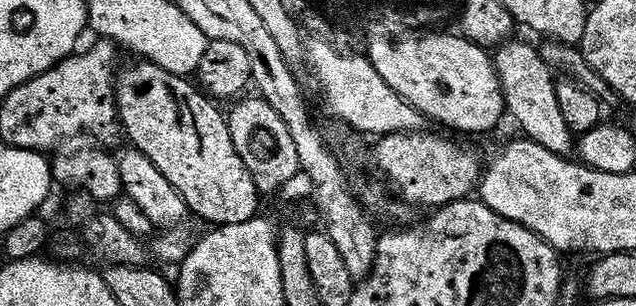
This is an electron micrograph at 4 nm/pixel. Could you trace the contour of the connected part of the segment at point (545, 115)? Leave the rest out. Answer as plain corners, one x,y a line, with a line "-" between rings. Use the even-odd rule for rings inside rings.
509,41
499,46
493,55
494,71
498,74
498,82
502,85
502,95
506,101
509,117
518,121
529,141
548,148
548,152
569,155
575,149
576,138
570,133
564,116
558,110
556,100
556,74
542,58
537,49
530,47
526,42

